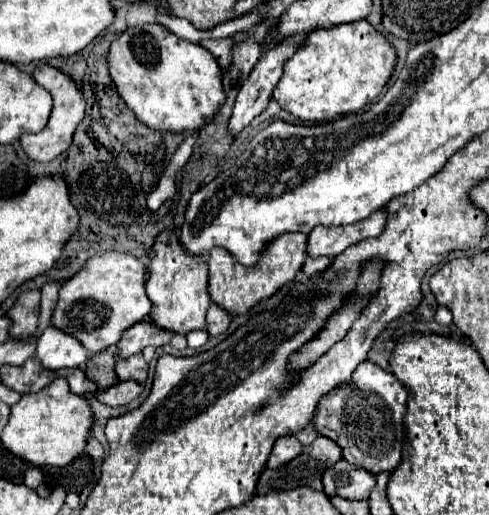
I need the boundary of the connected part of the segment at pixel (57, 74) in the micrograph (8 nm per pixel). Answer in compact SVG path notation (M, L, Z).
M44 64L44 66L38 66L34 70L34 80L38 84L42 84L50 94L52 94L52 100L54 100L54 108L52 108L52 114L50 114L50 120L46 124L46 128L38 134L24 134L20 138L22 142L22 148L24 152L32 158L32 160L38 160L38 162L50 162L54 160L58 154L62 154L64 150L68 150L68 146L72 144L72 134L76 130L76 126L82 122L84 118L84 110L86 110L86 100L84 100L84 94L82 94L82 88L80 84L76 84L66 72L62 72L60 68L54 68L50 64Z

